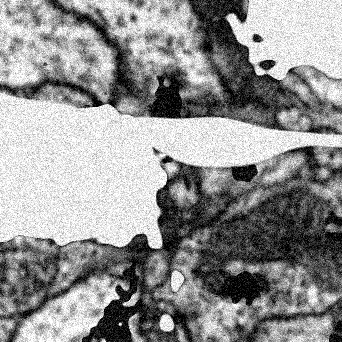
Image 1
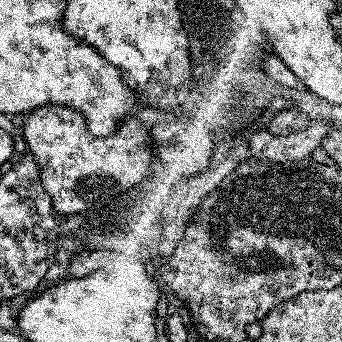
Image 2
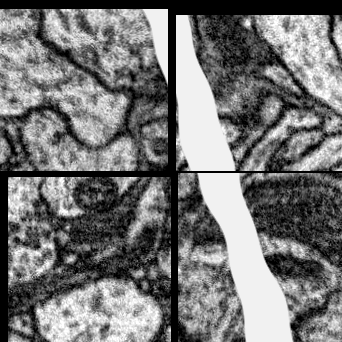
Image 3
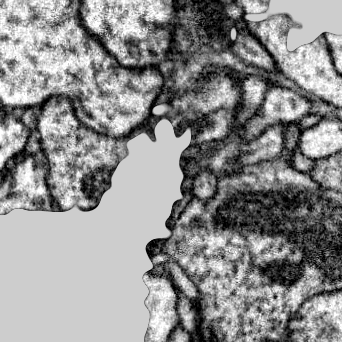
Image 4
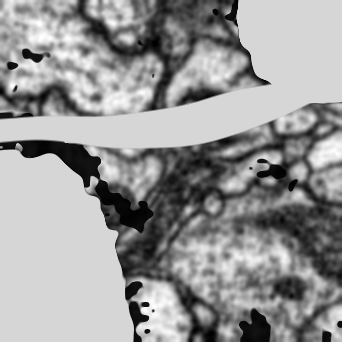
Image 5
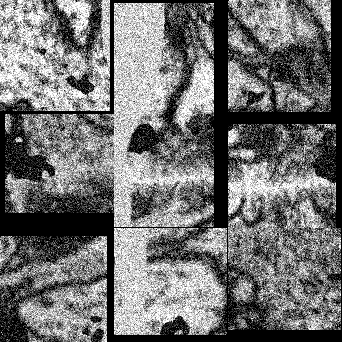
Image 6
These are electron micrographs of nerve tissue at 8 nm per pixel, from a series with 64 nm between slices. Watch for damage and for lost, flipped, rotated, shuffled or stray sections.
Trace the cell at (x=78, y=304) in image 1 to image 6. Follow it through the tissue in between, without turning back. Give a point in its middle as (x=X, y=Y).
(x=167, y=305)

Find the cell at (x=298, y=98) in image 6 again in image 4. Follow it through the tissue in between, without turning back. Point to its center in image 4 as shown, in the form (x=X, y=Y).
(x=282, y=106)

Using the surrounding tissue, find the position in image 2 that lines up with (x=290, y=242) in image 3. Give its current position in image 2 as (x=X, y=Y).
(x=279, y=236)

